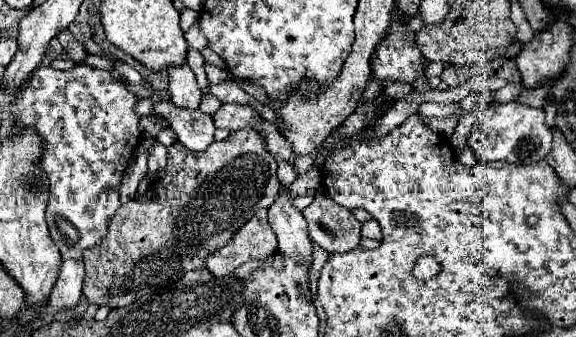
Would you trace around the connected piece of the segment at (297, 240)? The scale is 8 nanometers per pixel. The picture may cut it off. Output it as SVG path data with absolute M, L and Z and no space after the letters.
M281 185L279 197L269 207L269 225L273 227L277 241L279 241L279 253L285 257L297 257L311 263L311 251L313 243L307 233L307 221L299 209L293 205L293 195L285 185Z

